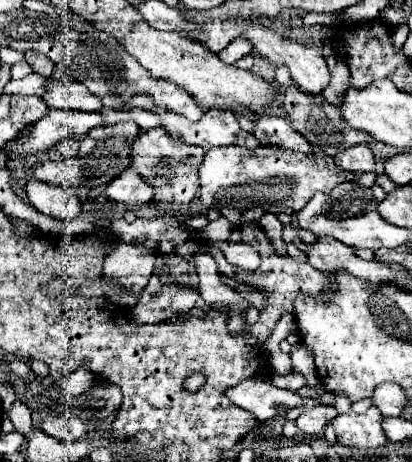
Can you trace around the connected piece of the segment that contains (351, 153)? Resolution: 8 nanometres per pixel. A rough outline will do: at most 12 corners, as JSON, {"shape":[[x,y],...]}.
{"shape":[[352,145],[336,153],[344,171],[374,171],[370,145]]}

